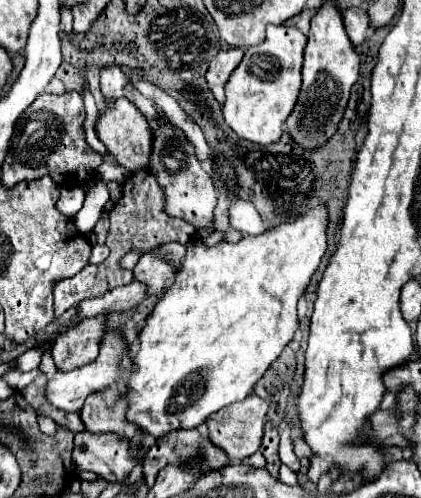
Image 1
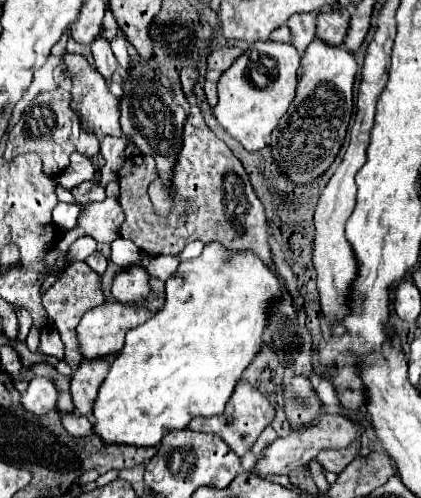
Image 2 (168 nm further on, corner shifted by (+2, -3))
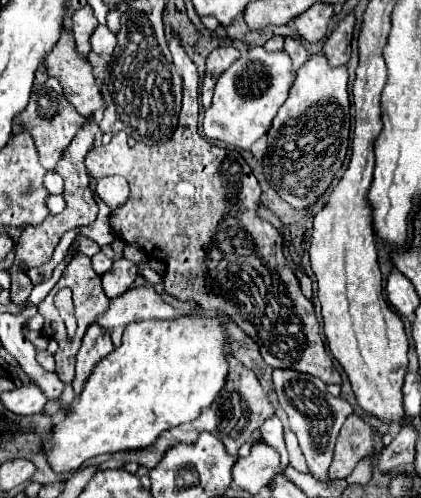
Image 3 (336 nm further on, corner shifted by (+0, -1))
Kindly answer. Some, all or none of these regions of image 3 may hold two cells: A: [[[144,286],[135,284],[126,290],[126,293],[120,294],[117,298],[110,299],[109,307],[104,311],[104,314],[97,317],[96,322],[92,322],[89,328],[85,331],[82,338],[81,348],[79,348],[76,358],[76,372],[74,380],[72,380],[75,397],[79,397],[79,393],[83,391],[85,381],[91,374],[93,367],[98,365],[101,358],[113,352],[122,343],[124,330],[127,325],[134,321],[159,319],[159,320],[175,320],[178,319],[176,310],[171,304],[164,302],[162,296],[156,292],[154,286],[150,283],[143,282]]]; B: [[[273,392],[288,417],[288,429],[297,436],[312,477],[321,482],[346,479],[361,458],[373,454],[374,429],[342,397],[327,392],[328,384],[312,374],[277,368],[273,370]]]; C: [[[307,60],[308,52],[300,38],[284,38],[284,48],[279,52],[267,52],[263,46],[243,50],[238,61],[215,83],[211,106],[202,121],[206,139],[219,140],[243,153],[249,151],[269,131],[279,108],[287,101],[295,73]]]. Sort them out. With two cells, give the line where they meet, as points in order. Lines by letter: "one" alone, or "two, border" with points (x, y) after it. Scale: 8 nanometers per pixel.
A: two, border (96, 322), (109, 334), (110, 340), (115, 347)
B: two, border (353, 413), (343, 422), (336, 437), (333, 457), (327, 470), (327, 477), (330, 480)
C: two, border (283, 49), (290, 59), (291, 73), (293, 75)

